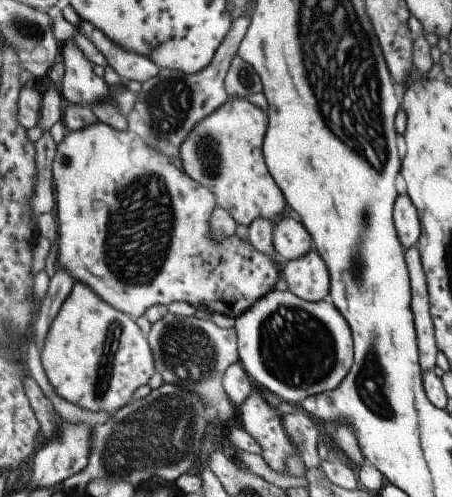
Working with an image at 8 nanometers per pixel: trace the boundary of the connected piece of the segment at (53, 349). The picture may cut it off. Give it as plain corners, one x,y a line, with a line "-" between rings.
74,283
44,336
39,362
54,394
70,404
90,412
112,413
133,399
134,391
148,383
155,365
147,338
134,320
100,301
87,287

